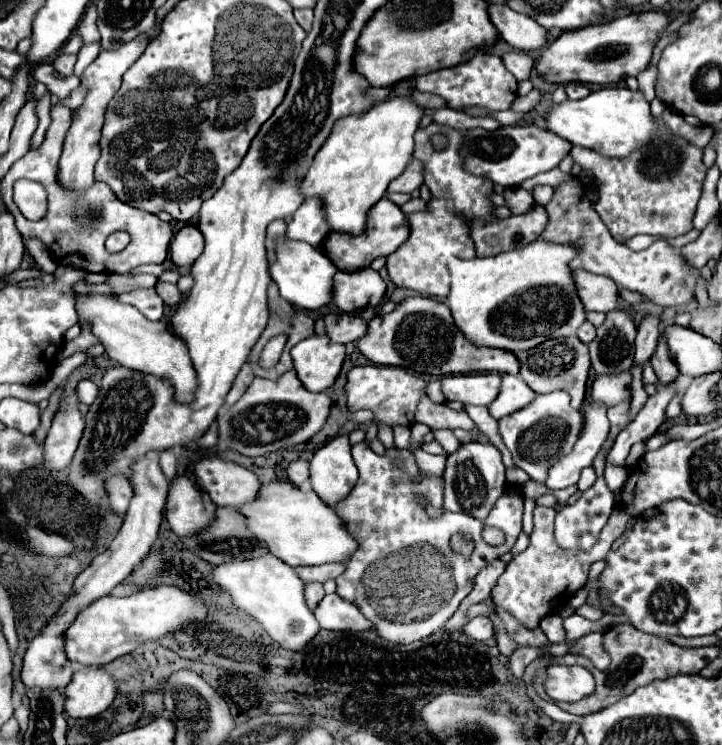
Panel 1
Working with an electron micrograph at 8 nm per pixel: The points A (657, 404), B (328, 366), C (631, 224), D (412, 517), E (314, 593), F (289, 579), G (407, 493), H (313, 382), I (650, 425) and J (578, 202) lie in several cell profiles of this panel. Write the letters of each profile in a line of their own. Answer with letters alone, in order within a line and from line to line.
A I
B H
C
D G
E
F
J

